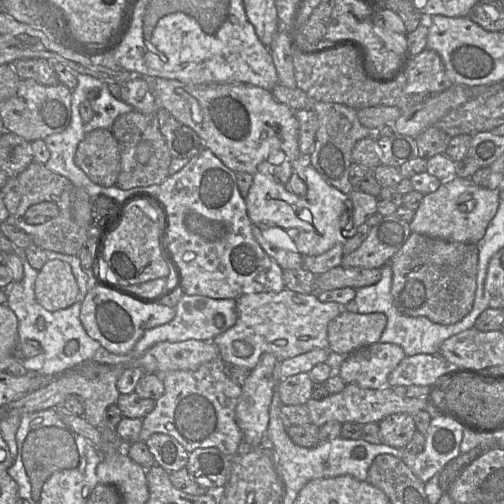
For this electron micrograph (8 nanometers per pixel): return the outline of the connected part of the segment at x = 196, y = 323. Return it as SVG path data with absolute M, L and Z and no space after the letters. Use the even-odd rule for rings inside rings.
M184 293L175 306L175 317L166 324L148 329L127 354L132 357L139 357L159 342L213 341L217 335L231 328L236 321L236 299L214 299L203 295L187 295ZM216 315L221 315L224 319L224 325L221 328L218 328L214 323Z

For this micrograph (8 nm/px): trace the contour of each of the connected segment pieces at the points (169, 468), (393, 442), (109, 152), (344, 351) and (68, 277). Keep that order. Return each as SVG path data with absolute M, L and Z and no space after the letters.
M154 433L145 443L156 464L167 472L178 471L187 466L189 453L172 436Z
M396 413L379 422L382 444L404 450L417 431L413 415Z
M96 129L87 133L77 147L74 162L95 184L103 187L116 185L121 157L111 130Z
M345 307L327 326L329 350L345 356L380 342L386 323L383 313L361 314Z
M58 259L48 260L38 271L34 292L37 302L47 311L73 305L78 296L78 284L70 264Z

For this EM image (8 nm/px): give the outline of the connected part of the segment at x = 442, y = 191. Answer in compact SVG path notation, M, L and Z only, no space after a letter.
M454 176L442 181L436 191L424 195L414 218L410 222L411 232L449 242L477 245L496 215L499 199L500 191L480 187L469 178Z

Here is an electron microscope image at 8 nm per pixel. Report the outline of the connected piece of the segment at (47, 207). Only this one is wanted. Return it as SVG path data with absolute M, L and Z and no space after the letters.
M32 162L17 176L21 201L16 213L6 222L27 233L33 244L47 251L78 256L88 239L88 228L79 225L72 215L72 182Z

